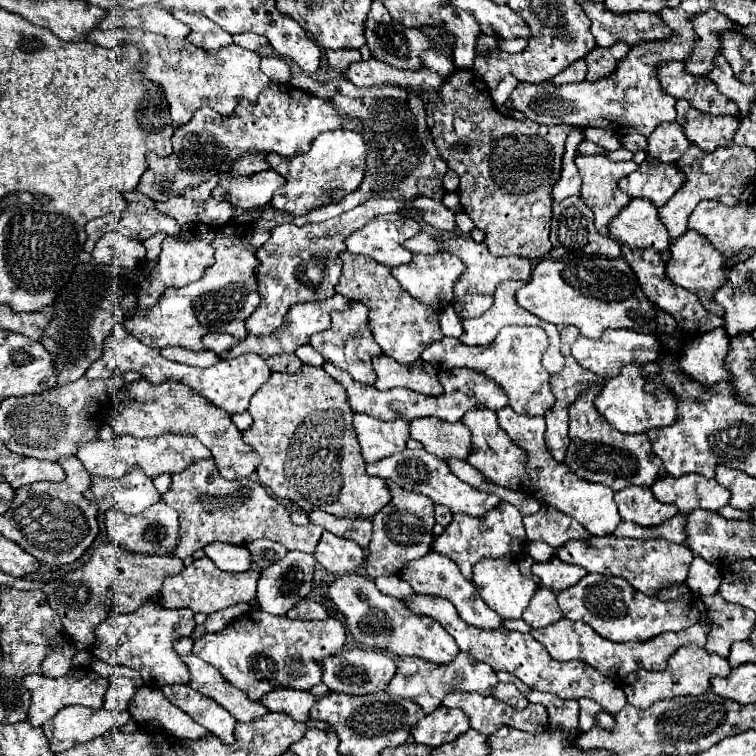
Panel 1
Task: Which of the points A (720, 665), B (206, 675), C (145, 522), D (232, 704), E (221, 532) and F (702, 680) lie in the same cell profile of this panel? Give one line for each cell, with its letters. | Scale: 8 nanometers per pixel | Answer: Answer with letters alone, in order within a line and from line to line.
A F
B D
C
E

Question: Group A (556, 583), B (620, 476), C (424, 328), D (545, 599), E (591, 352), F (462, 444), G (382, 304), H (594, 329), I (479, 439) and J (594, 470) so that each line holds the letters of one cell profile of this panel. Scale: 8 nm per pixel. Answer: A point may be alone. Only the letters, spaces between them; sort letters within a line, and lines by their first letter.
A
B J
C G
D
E
F
H
I

